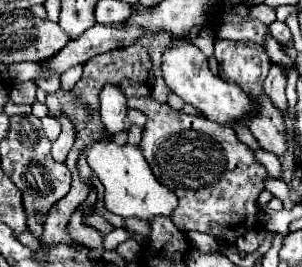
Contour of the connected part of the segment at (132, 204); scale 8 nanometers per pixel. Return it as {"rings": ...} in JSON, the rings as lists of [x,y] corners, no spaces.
{"rings":[[[106,132],[100,140],[94,140],[82,148],[82,156],[88,160],[90,168],[98,176],[98,180],[104,186],[104,204],[110,212],[128,218],[138,216],[142,220],[150,220],[152,216],[170,216],[170,212],[176,208],[178,200],[174,192],[170,192],[164,184],[160,184],[154,174],[150,172],[150,166],[142,154],[140,146],[134,144],[116,144]]]}

